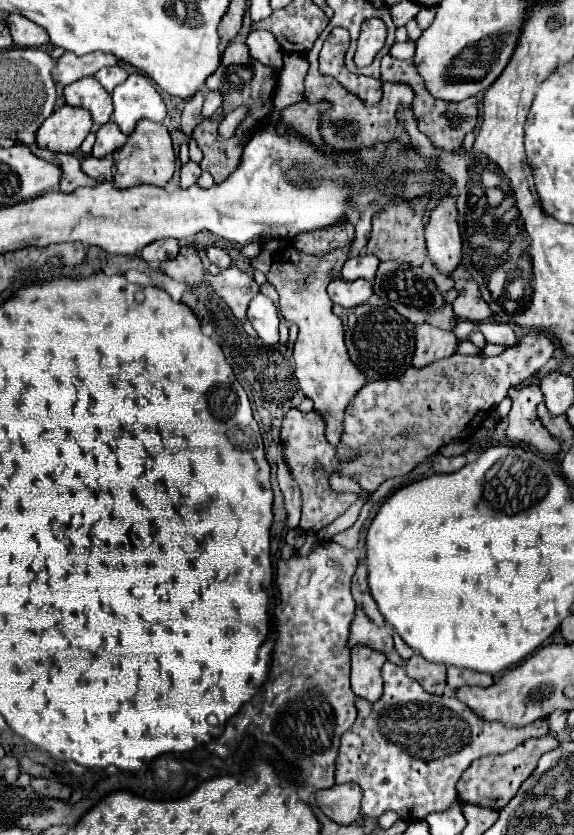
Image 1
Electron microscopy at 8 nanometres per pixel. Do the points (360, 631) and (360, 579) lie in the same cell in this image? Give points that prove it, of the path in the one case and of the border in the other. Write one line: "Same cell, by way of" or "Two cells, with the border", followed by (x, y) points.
Two cells, with the border (358, 606), (362, 606), (365, 609), (367, 616), (369, 616), (369, 618), (375, 624), (377, 624), (377, 626), (384, 626), (386, 623)

